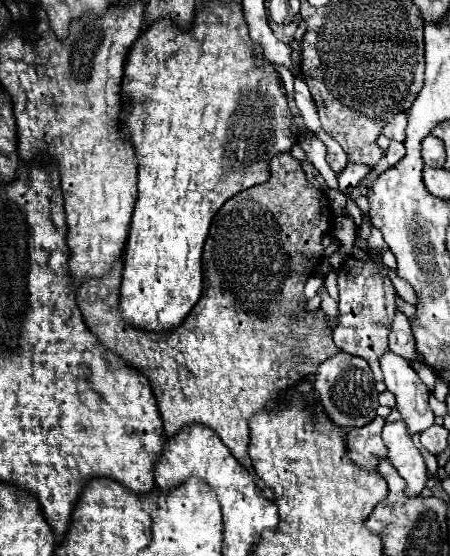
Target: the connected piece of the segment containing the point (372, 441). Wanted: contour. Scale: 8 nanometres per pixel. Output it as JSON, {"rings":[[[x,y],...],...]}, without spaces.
{"rings":[[[377,416],[367,426],[347,432],[347,454],[357,466],[365,470],[375,470],[378,458],[387,457],[387,449],[381,440],[383,424],[385,420]]]}

